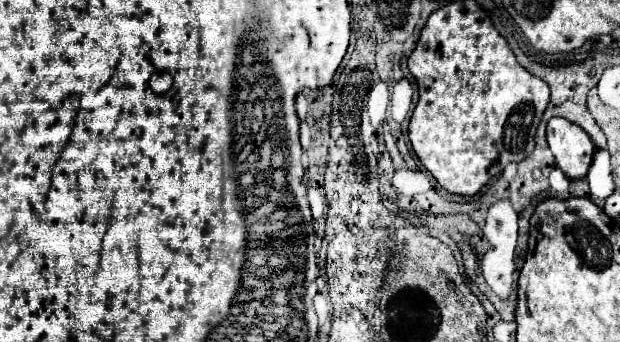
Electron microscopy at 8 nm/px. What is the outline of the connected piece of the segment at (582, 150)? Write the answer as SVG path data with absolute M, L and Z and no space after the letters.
M552 118L548 122L546 138L556 158L556 166L566 174L566 178L580 180L588 174L594 156L594 144L580 126L564 118Z

